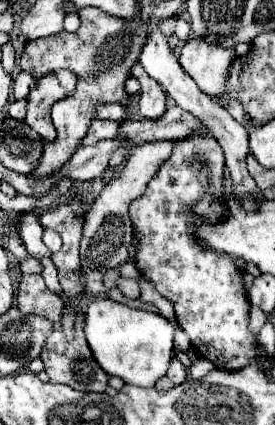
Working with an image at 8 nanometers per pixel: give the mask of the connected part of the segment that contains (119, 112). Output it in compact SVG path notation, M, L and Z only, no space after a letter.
M98 103L96 107L98 119L112 119L112 121L124 121L126 119L126 107L120 103Z

